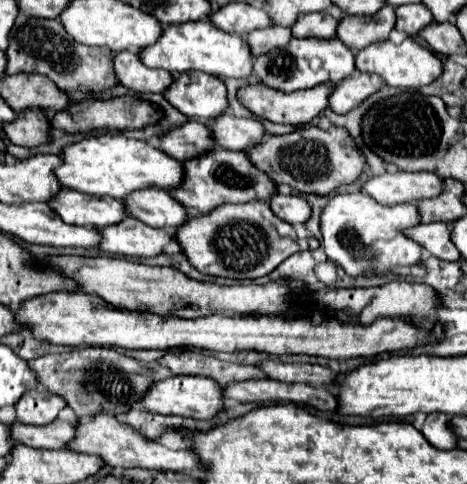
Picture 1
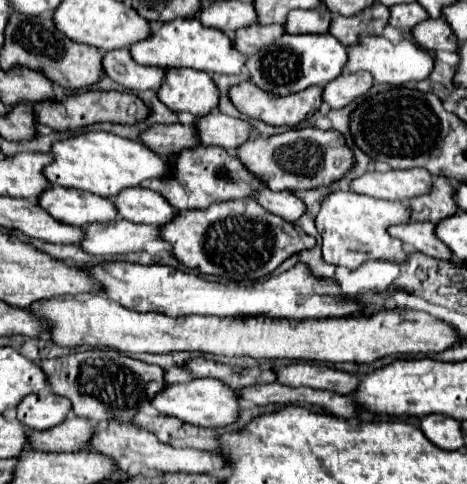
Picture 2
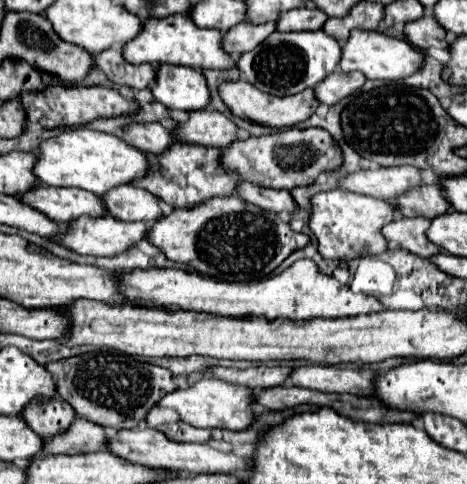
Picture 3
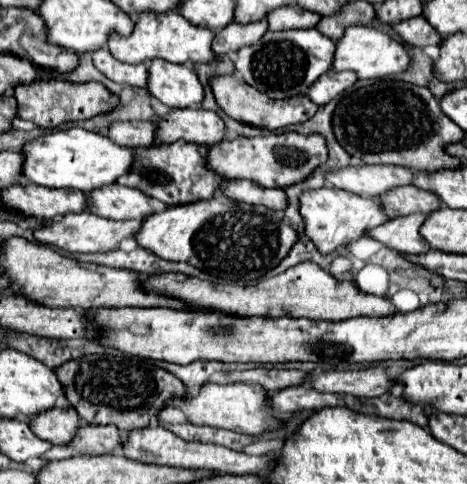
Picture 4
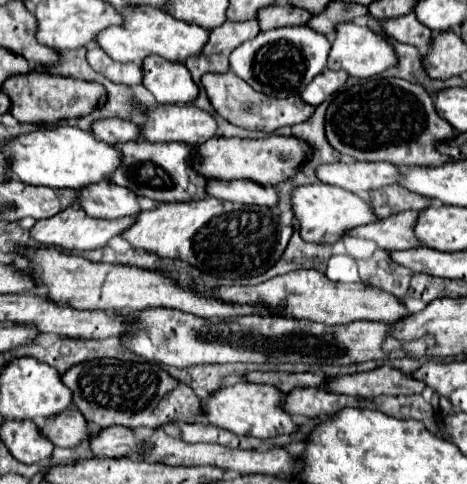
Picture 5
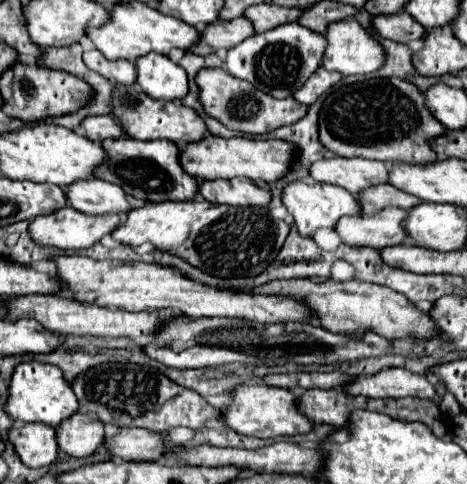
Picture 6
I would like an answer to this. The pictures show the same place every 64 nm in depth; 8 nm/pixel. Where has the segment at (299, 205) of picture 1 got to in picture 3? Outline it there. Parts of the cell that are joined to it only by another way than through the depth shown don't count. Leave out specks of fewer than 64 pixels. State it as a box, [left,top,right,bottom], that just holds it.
[236,182,298,214]

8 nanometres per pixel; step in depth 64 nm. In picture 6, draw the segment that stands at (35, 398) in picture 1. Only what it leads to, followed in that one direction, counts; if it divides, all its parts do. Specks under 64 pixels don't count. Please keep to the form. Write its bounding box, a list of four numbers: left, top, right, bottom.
[54,410,104,456]

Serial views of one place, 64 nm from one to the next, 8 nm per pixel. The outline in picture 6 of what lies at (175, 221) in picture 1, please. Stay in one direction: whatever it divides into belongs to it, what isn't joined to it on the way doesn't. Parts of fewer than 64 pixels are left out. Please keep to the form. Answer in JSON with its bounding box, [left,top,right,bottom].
[66,178,132,214]

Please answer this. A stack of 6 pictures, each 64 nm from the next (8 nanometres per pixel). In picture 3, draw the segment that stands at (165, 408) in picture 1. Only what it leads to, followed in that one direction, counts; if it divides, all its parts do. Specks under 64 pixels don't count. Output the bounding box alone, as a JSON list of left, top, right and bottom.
[160,378,252,430]

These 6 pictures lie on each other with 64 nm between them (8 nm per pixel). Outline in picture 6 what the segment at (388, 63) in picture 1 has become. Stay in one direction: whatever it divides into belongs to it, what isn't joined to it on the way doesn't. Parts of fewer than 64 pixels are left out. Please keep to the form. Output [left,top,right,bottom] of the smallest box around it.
[322,20,384,76]

